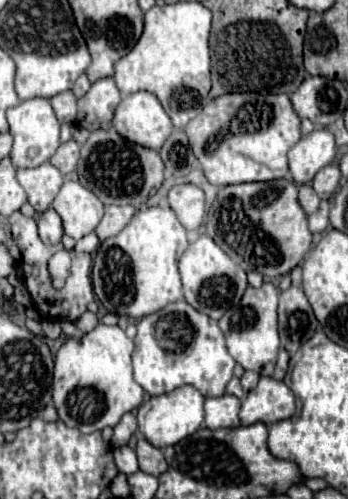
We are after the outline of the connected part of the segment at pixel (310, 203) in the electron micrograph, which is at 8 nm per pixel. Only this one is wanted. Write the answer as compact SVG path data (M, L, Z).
M310 184L300 186L300 196L298 196L298 200L300 200L302 208L306 210L306 214L314 214L314 210L316 210L318 204L320 204L320 198L318 198L318 194L314 194L314 190L310 188Z

